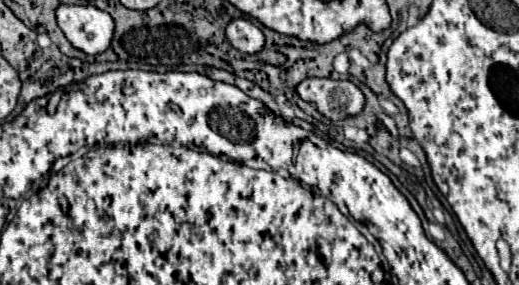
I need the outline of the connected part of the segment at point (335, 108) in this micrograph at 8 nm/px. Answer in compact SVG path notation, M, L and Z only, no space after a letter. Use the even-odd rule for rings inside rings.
M305 79L297 93L303 101L315 103L317 111L331 121L359 115L365 107L365 95L353 81Z

